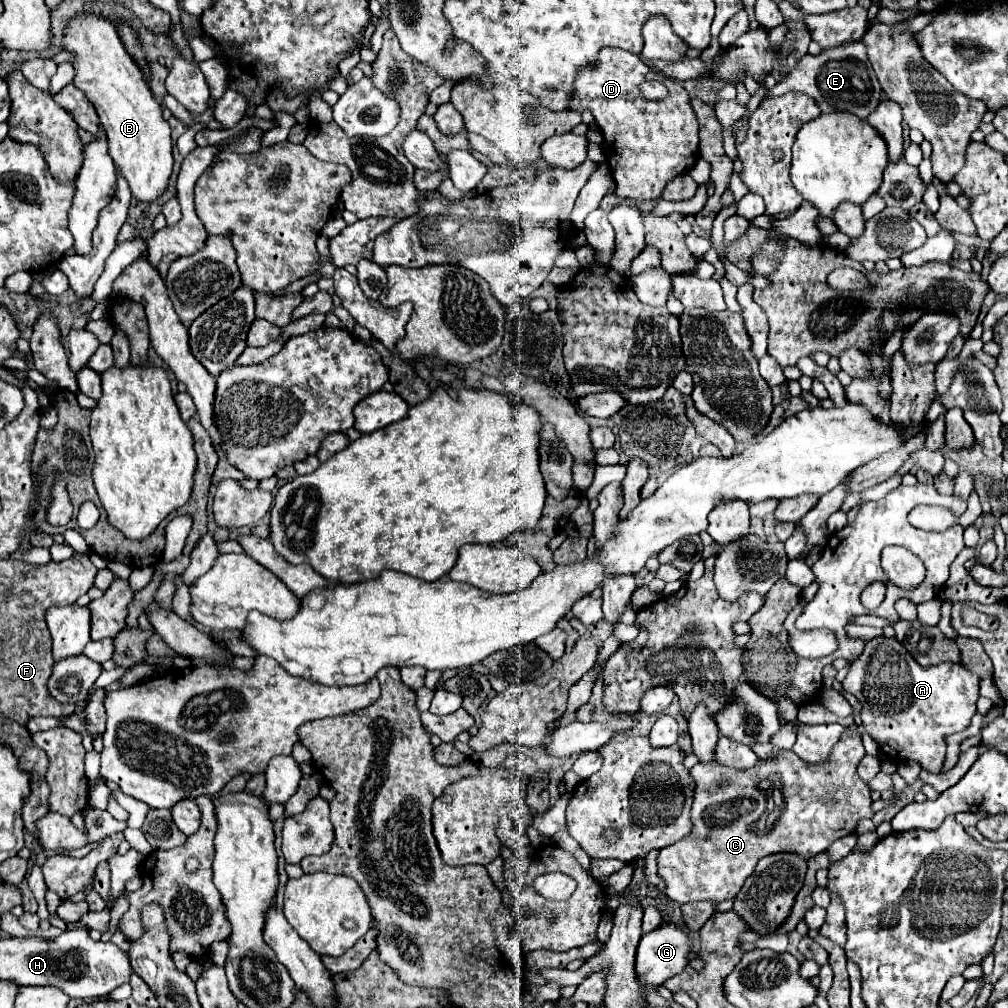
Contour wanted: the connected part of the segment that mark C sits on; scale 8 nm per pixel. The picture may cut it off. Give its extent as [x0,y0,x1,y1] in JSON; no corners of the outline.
[658,728,872,902]

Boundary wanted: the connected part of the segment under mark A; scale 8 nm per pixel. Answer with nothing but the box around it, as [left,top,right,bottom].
[844,638,978,772]

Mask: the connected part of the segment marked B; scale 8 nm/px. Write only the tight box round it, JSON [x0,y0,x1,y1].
[62,14,174,202]

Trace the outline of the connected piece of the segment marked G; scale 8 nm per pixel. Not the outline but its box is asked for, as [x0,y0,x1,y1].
[636,924,690,986]

